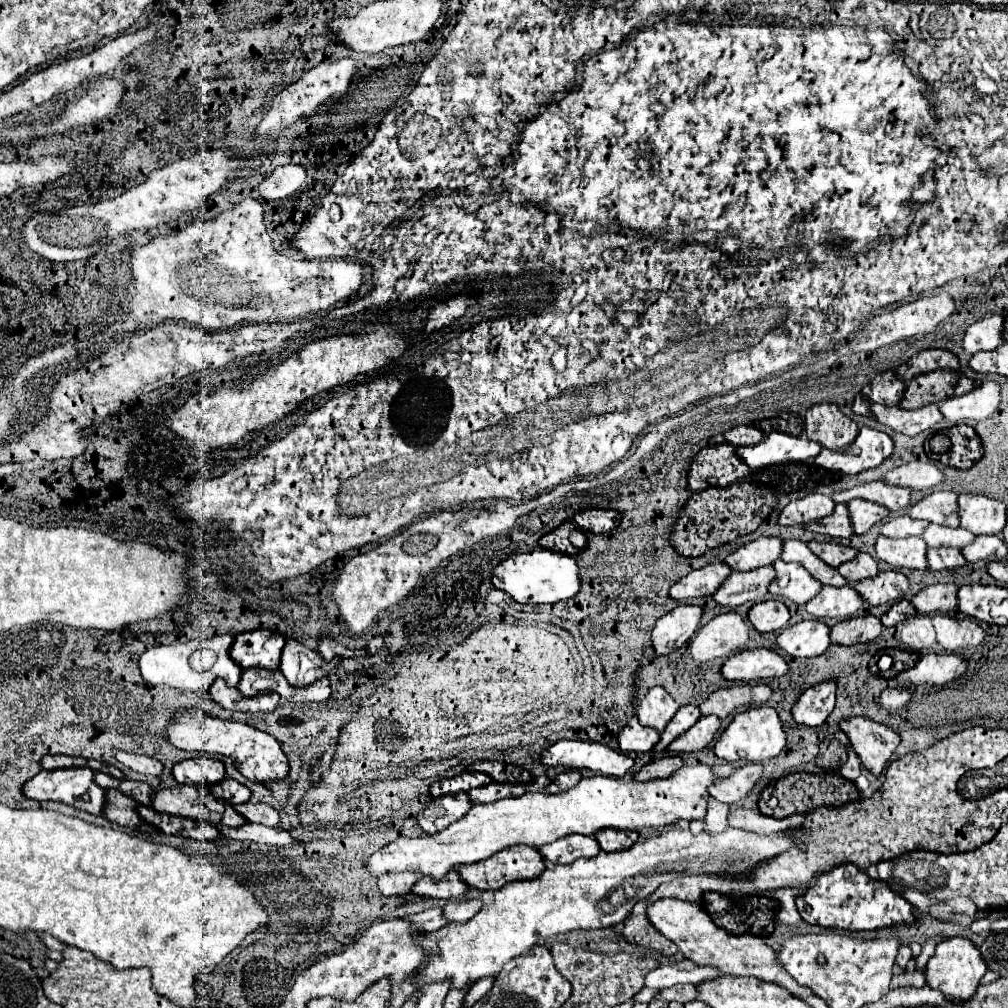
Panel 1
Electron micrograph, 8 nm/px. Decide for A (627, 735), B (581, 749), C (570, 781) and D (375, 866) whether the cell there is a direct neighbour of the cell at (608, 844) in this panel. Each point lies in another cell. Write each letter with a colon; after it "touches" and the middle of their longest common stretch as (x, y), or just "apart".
A: apart
B: apart
C: apart
D: touches (617, 828)

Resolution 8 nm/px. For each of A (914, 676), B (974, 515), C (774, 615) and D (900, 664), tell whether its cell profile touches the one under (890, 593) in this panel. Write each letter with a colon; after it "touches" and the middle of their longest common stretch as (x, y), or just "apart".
A: apart
B: apart
C: apart
D: apart

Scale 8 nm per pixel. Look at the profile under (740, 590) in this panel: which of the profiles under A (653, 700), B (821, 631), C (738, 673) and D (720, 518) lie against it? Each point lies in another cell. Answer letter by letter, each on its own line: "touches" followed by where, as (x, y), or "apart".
A: apart
B: apart
C: apart
D: apart

